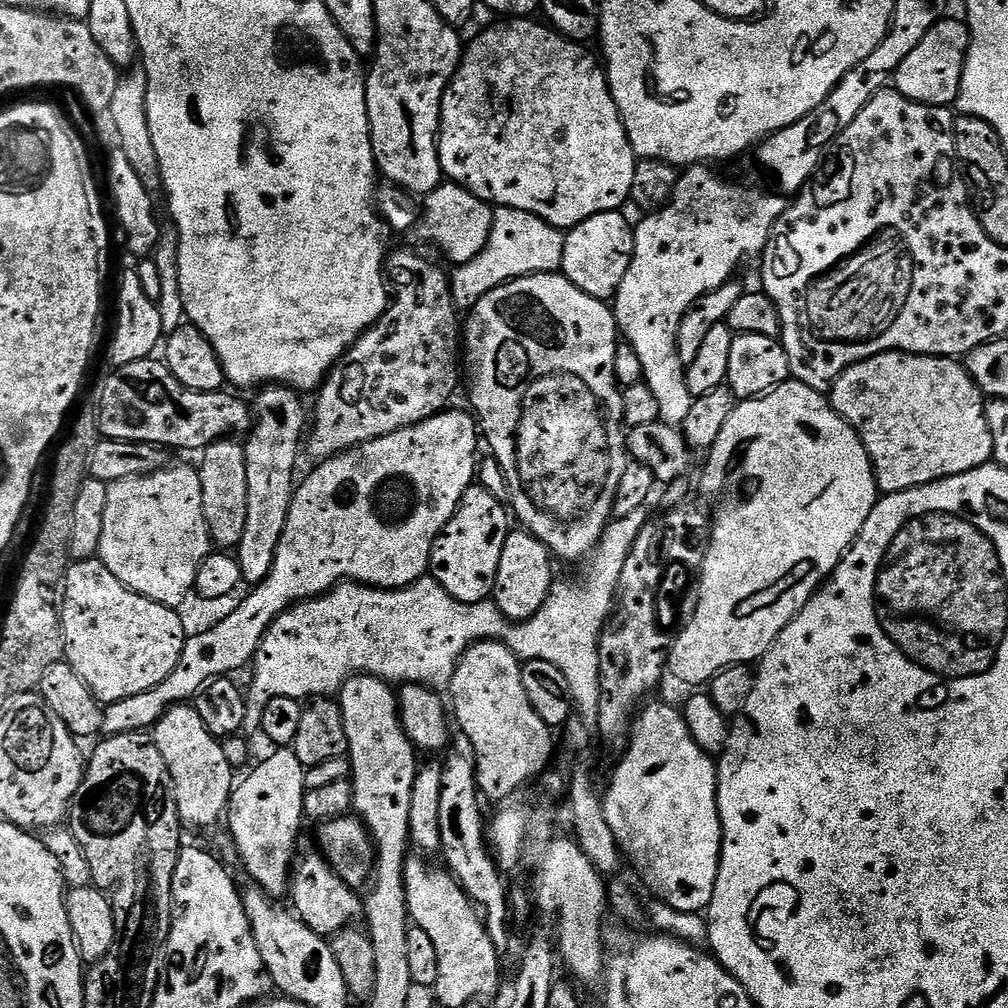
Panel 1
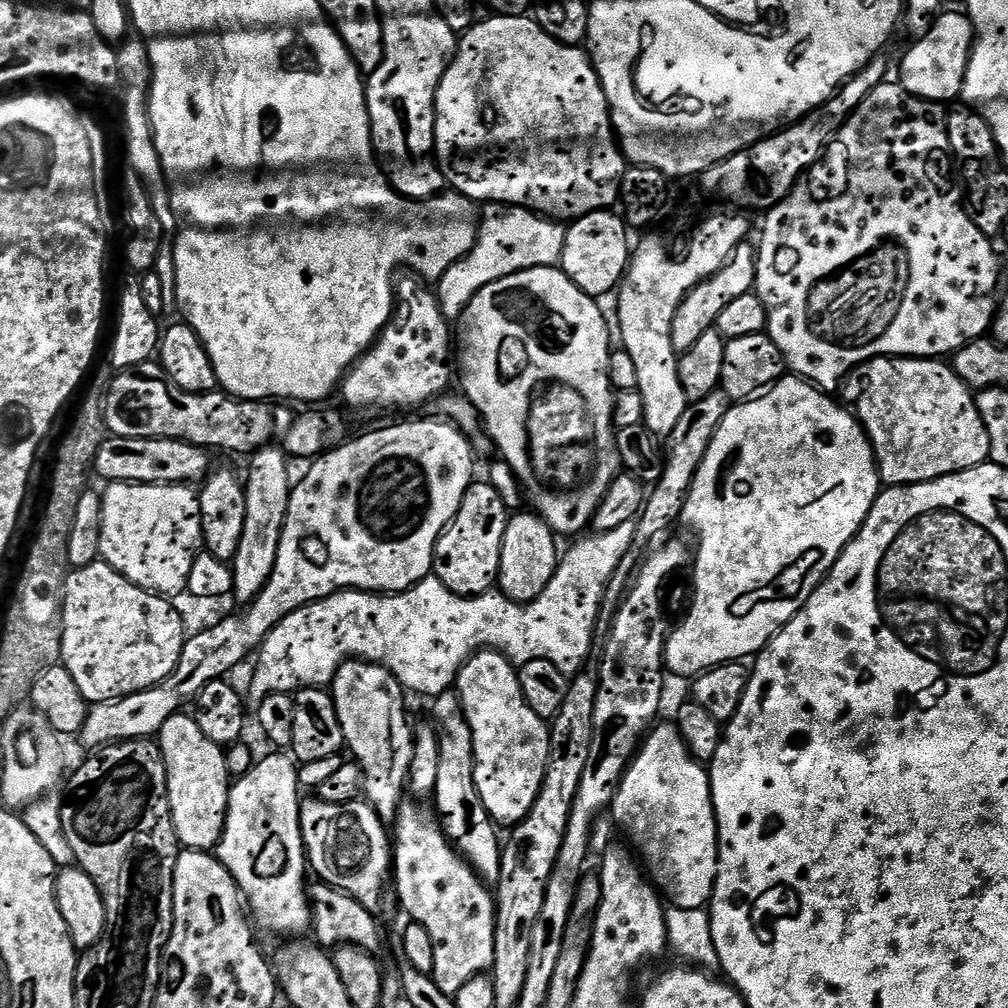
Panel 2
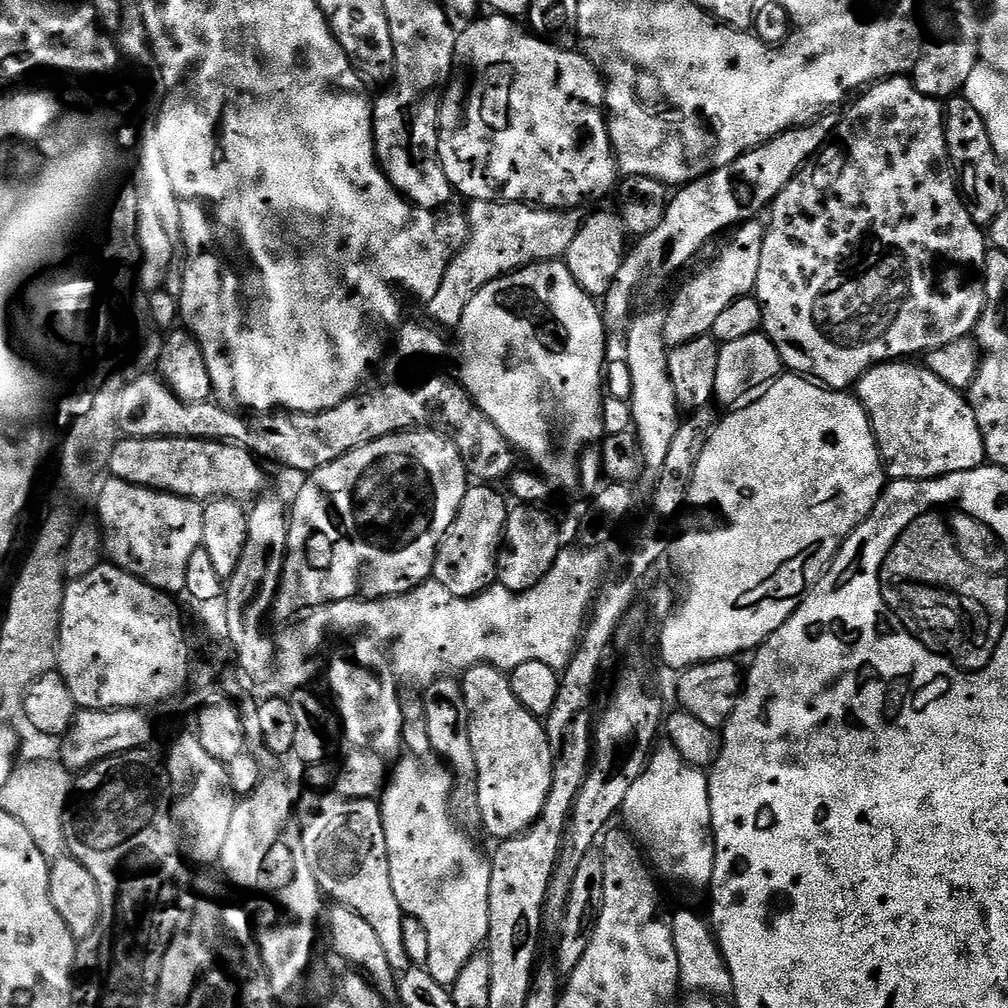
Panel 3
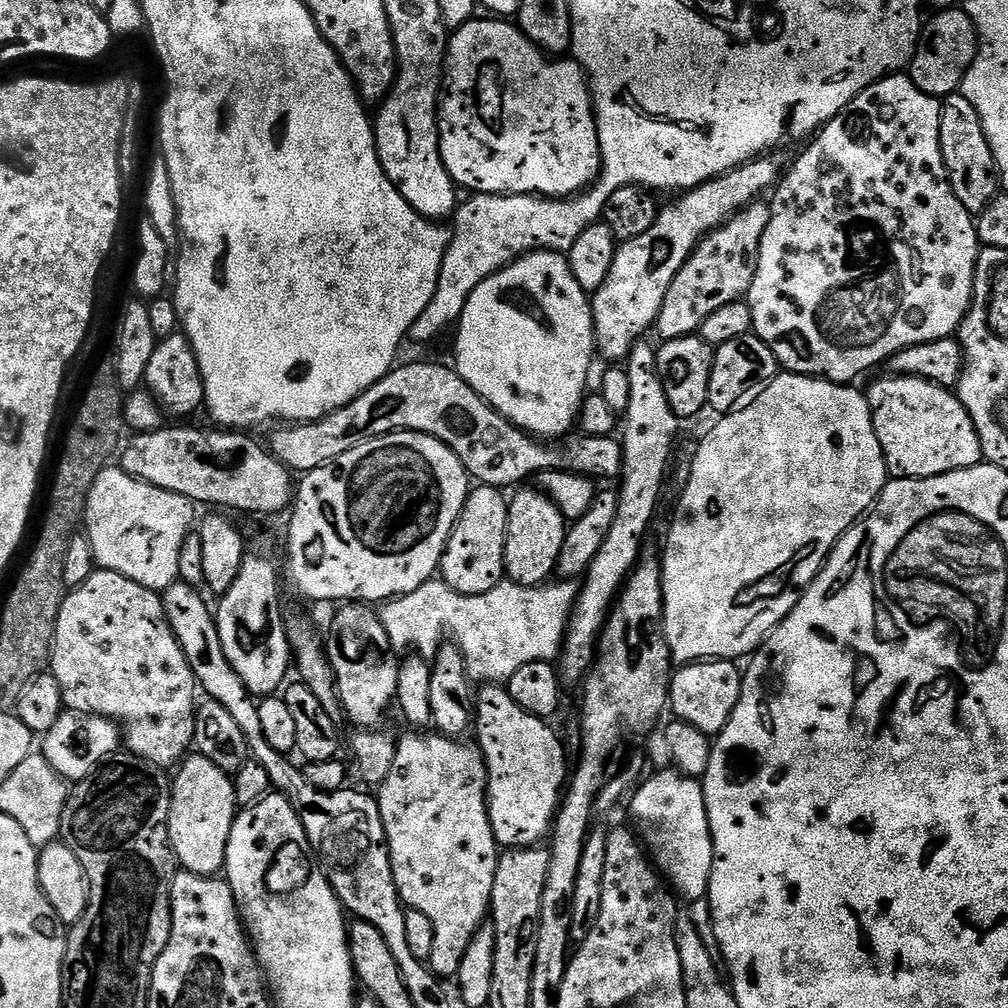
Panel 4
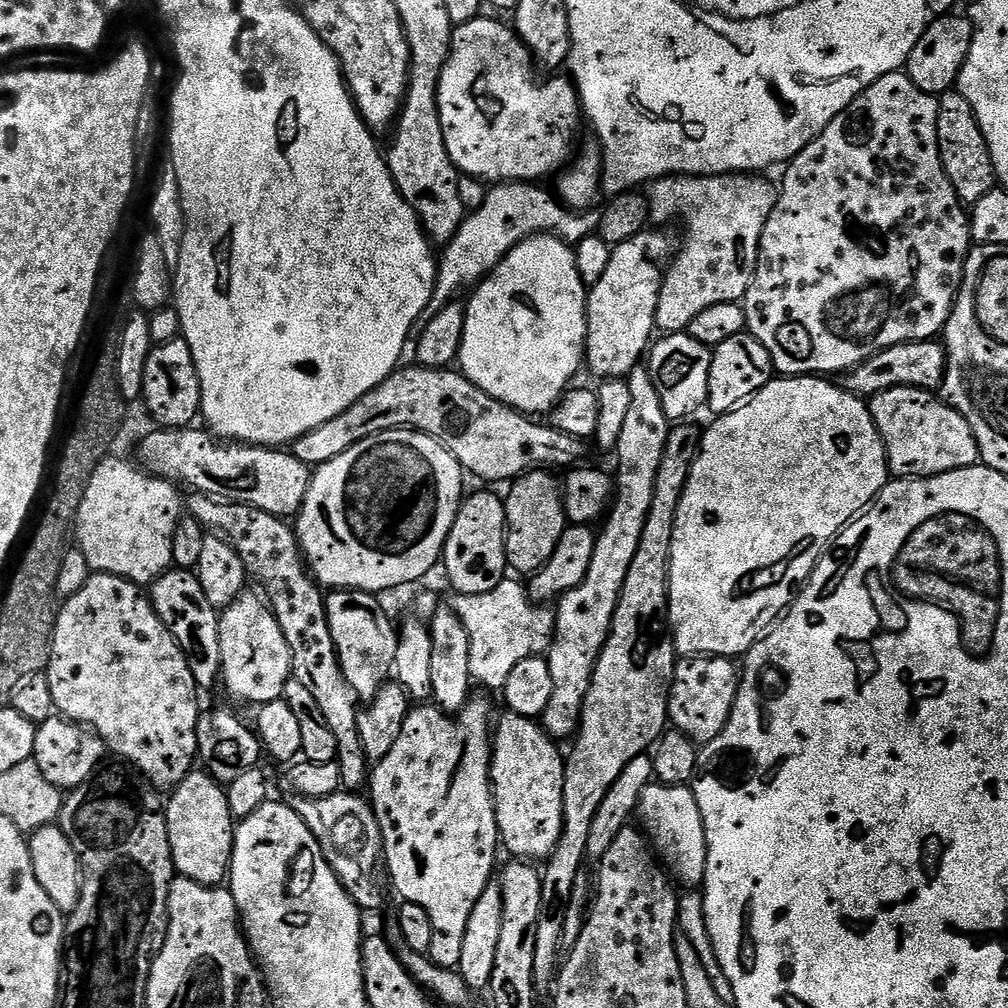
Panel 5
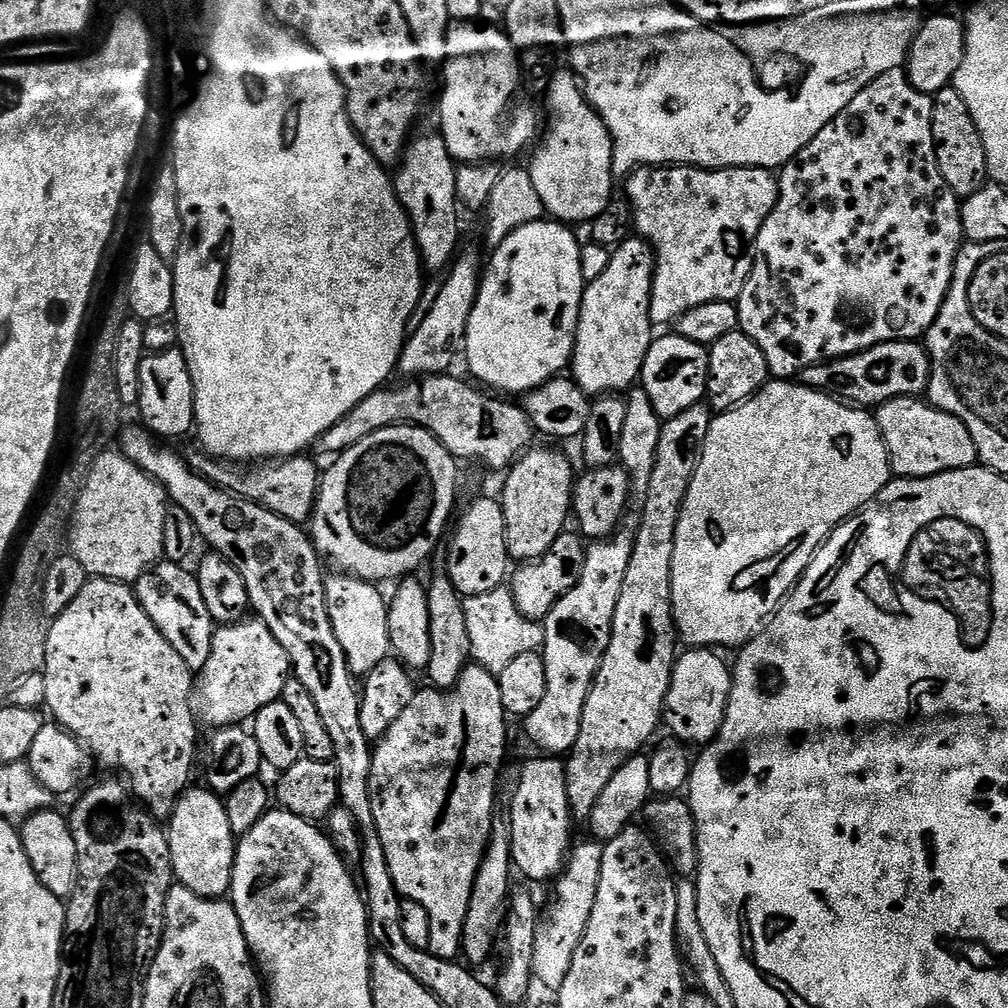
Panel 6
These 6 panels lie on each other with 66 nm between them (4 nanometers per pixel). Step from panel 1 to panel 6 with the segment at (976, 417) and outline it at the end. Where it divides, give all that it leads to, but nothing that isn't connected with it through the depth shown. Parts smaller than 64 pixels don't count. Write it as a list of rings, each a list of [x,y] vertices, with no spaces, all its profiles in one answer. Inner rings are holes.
[[[899,396],[875,409],[876,424],[888,451],[888,465],[900,478],[937,476],[943,472],[953,472],[959,468],[970,468],[977,463],[976,447],[970,438],[970,430],[958,418],[938,410],[927,399],[915,396]]]

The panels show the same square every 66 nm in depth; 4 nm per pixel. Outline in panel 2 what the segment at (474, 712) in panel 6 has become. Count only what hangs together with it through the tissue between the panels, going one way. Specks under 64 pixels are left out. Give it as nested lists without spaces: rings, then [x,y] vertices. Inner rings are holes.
[[[411,802],[400,805],[394,821],[394,892],[411,919],[430,934],[434,942],[434,966],[430,973],[442,994],[456,997],[458,990],[475,976],[483,976],[494,962],[494,934],[496,933],[496,901],[489,885],[477,876],[464,857],[449,844],[440,829],[439,819],[431,811],[420,812]]]

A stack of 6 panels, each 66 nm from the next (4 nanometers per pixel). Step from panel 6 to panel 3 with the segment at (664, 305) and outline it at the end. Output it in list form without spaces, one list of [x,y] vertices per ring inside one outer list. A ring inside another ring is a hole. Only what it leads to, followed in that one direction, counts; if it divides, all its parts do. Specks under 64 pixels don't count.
[[[760,218],[748,220],[746,223],[739,225],[727,237],[729,240],[721,246],[720,256],[714,257],[705,268],[698,269],[673,294],[672,305],[666,308],[666,315],[664,317],[664,341],[668,343],[669,349],[682,346],[699,336],[709,335],[714,326],[714,321],[718,319],[718,314],[722,314],[722,310],[726,310],[726,306],[730,306],[730,302],[734,302],[743,296],[751,296],[755,293],[756,283],[758,282],[758,266],[762,266],[762,242],[764,241],[765,227],[765,221]]]

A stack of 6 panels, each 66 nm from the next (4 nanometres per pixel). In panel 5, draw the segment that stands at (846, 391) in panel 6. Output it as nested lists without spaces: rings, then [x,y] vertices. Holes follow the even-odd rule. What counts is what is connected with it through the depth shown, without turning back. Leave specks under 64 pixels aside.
[[[935,339],[912,340],[909,344],[890,346],[862,362],[843,377],[842,387],[861,398],[871,398],[895,388],[921,388],[936,392],[944,383],[946,354],[943,343]]]

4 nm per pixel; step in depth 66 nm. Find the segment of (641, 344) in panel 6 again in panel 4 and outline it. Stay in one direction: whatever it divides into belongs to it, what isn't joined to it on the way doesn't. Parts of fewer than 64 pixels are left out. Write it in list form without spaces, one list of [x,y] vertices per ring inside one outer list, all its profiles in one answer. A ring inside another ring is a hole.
[[[784,150],[769,151],[697,188],[687,189],[677,195],[680,197],[669,208],[659,209],[654,226],[646,234],[638,234],[638,238],[625,240],[617,247],[606,282],[590,296],[596,351],[601,357],[604,355],[608,362],[627,361],[632,347],[641,343],[640,335],[655,325],[670,282],[674,282],[678,270],[692,257],[696,245],[743,208],[757,203],[763,192],[775,189],[790,164],[790,156],[780,151]]]

